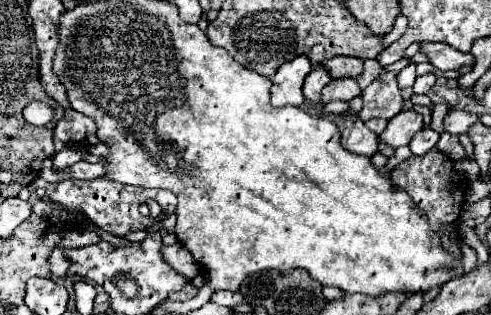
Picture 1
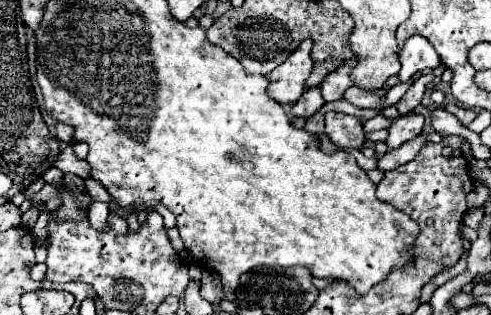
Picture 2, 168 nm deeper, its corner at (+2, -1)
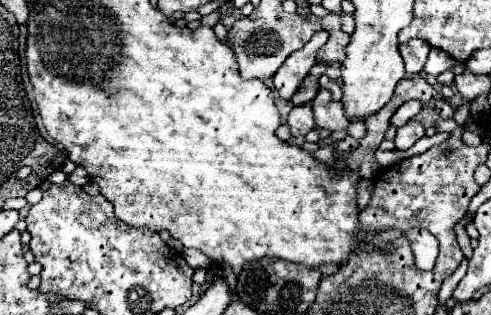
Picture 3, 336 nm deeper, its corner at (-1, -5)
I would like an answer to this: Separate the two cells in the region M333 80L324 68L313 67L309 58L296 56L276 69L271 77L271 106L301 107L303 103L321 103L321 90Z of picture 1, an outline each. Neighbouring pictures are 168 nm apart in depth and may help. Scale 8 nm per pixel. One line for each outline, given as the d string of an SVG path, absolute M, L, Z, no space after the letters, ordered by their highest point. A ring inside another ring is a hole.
M304 55L296 56L289 62L284 62L283 66L279 66L271 77L271 106L275 108L289 105L301 107L303 103L306 103L302 87L312 69L313 64Z
M319 65L313 67L308 77L305 78L302 87L305 101L309 104L321 103L321 90L332 80L333 78L329 76L324 68L319 67Z

